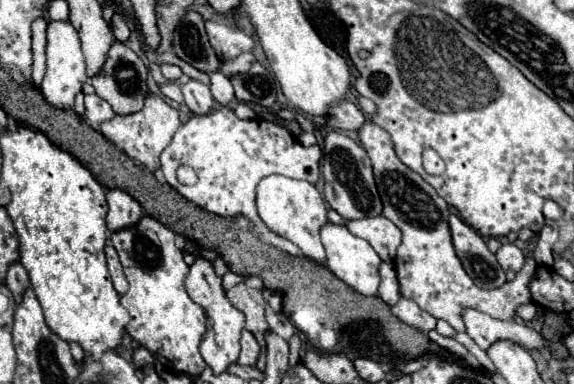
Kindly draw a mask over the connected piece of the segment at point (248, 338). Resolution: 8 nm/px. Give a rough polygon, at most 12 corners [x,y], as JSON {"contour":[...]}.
{"contour":[[242,331],[238,365],[254,365],[260,353],[250,331]]}

